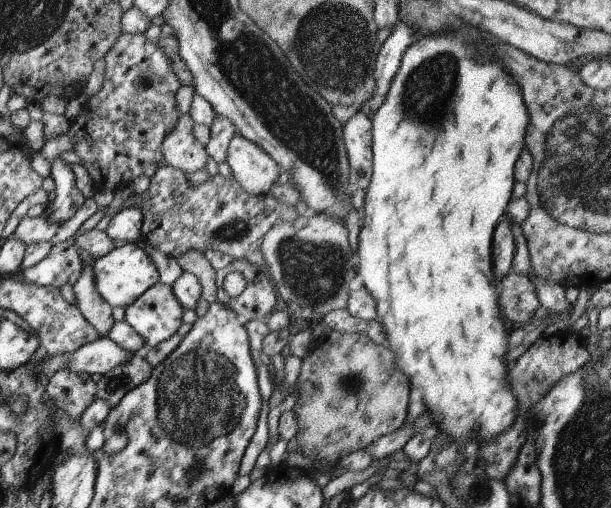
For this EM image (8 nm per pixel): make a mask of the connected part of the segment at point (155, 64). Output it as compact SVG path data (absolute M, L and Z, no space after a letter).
M120 32L104 55L103 85L97 95L87 99L89 123L83 125L81 133L75 135L77 139L83 139L83 145L77 143L71 148L80 158L79 165L92 179L94 193L103 193L105 190L114 192L129 185L135 177L145 175L150 178L157 169L166 165L161 145L181 115L174 98L179 87L180 81L171 67L171 60L161 51L156 39L149 41L143 34Z

